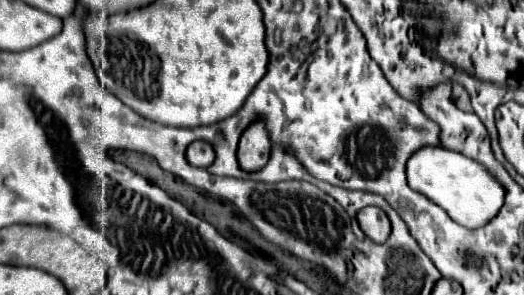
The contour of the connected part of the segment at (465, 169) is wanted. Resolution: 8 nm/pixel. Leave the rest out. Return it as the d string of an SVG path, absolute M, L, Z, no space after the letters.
M424 146L416 150L408 158L406 176L412 190L424 194L428 200L444 208L454 222L468 228L484 226L504 204L504 188L486 172L484 166L444 146Z

